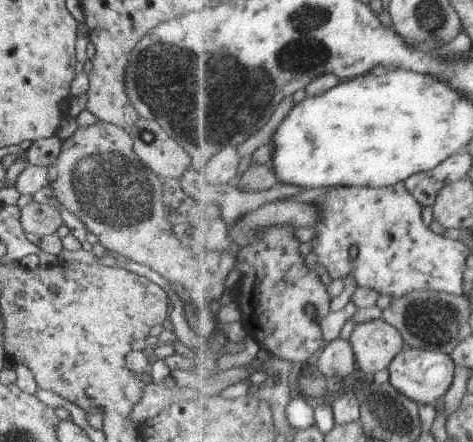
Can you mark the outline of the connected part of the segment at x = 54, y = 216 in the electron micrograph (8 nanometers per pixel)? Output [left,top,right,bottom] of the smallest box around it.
[18,201,62,237]

